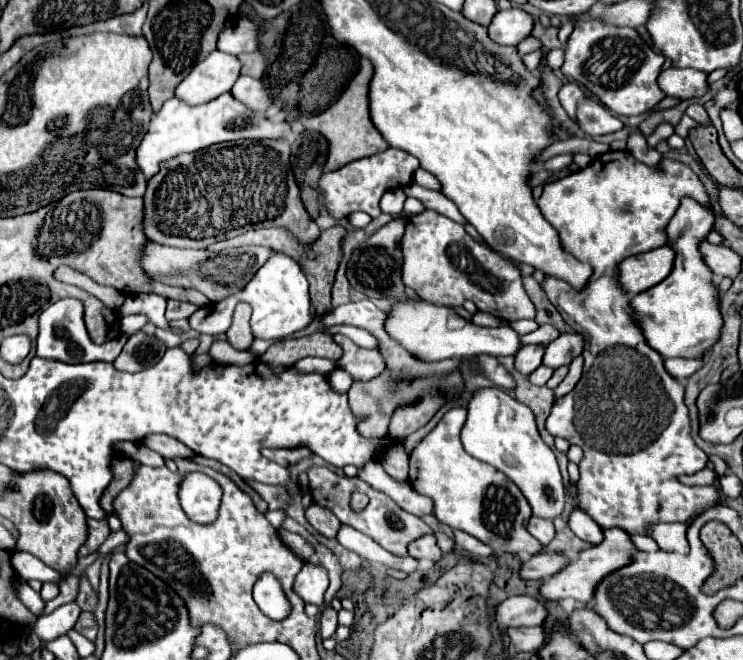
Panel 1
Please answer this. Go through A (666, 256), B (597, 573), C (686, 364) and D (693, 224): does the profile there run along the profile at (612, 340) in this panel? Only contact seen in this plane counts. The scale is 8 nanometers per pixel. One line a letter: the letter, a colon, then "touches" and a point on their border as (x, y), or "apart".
A: touches (627, 257)
B: touches (616, 527)
C: touches (671, 373)
D: touches (642, 332)

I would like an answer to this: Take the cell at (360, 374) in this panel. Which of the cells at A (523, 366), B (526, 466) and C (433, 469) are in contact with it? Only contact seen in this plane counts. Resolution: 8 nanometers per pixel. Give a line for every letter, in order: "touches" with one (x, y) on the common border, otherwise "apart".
A: apart
B: apart
C: apart

